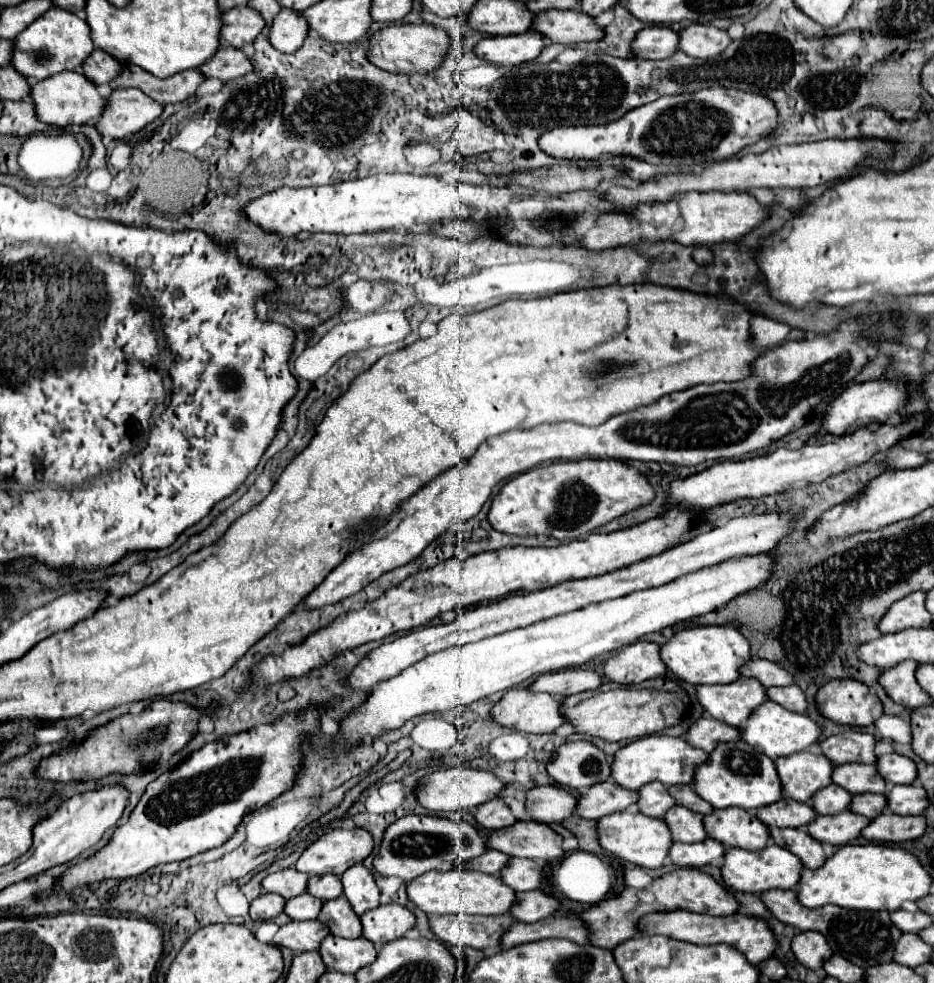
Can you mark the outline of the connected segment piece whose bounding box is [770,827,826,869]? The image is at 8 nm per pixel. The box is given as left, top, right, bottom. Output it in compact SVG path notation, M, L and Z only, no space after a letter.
M770 827L772 843L794 853L806 869L818 869L826 861L826 853L820 841L810 837L804 829L780 829Z

